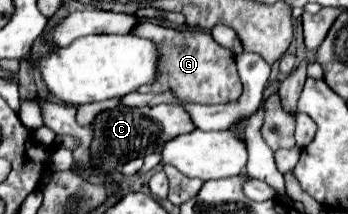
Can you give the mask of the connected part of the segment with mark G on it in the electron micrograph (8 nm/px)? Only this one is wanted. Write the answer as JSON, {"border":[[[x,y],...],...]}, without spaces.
{"border":[[[143,21],[133,31],[139,37],[153,39],[159,45],[161,65],[159,65],[159,79],[149,85],[141,87],[141,93],[165,93],[171,91],[179,101],[191,101],[199,105],[213,105],[213,103],[227,103],[239,99],[243,87],[237,75],[237,67],[233,63],[233,53],[221,47],[211,33],[195,31],[195,29],[173,29],[161,27],[149,21]]]}

